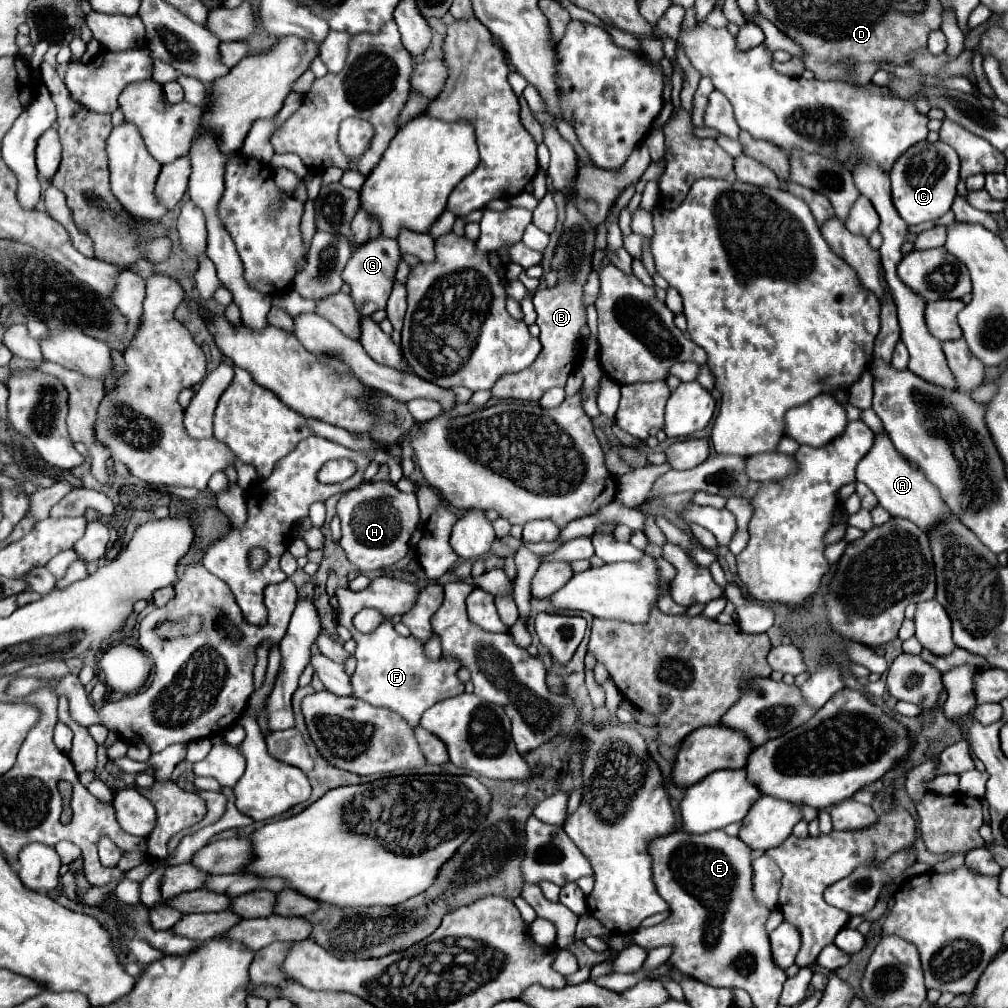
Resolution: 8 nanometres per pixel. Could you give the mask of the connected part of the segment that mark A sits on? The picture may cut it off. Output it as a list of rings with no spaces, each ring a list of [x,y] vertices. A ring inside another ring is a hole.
[[[886,433],[876,435],[876,441],[874,441],[874,447],[870,449],[870,453],[856,465],[856,481],[866,483],[872,489],[872,493],[878,497],[878,503],[892,517],[908,519],[908,521],[916,523],[924,533],[930,533],[934,529],[934,525],[938,525],[940,521],[946,521],[950,515],[944,501],[940,499],[938,489],[934,489],[934,485],[928,485],[924,473],[916,465],[906,461],[894,449],[894,445]]]

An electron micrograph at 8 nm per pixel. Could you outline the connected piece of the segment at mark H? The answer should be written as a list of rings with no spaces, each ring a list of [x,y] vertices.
[[[364,481],[342,493],[336,511],[342,519],[340,545],[360,571],[376,571],[398,563],[406,555],[410,535],[420,521],[416,495],[402,493],[388,481]]]

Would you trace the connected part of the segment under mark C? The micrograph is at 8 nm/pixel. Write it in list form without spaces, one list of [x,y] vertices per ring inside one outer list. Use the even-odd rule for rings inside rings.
[[[928,141],[916,143],[894,163],[894,167],[890,171],[894,207],[898,209],[900,217],[908,225],[936,221],[950,209],[950,205],[956,197],[958,179],[960,179],[960,159],[950,145],[946,145],[942,141],[936,141],[934,145],[930,145]],[[914,155],[918,155],[922,159],[922,165],[920,163],[912,165]]]

